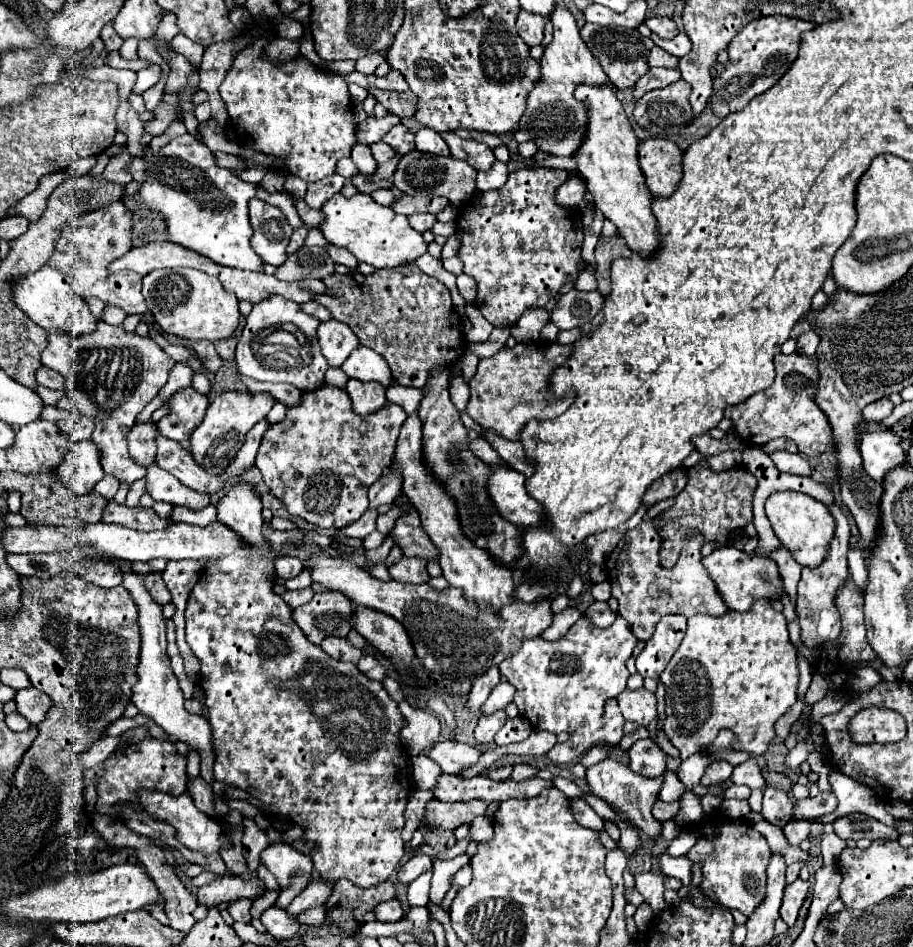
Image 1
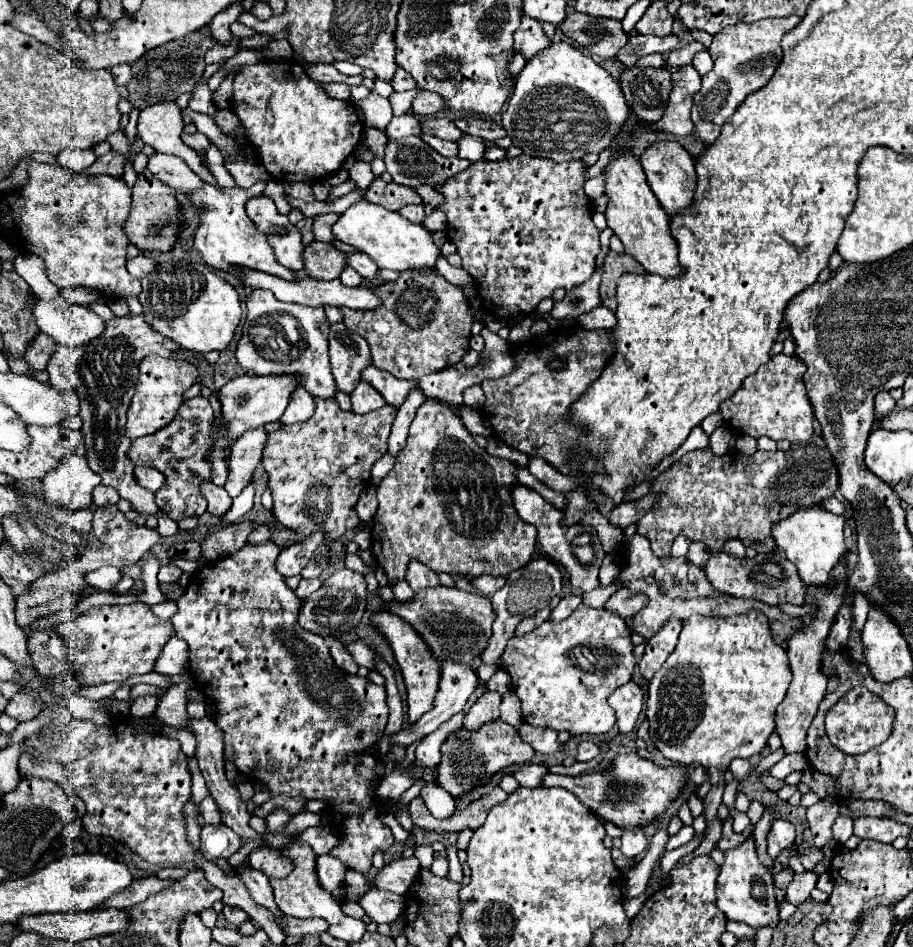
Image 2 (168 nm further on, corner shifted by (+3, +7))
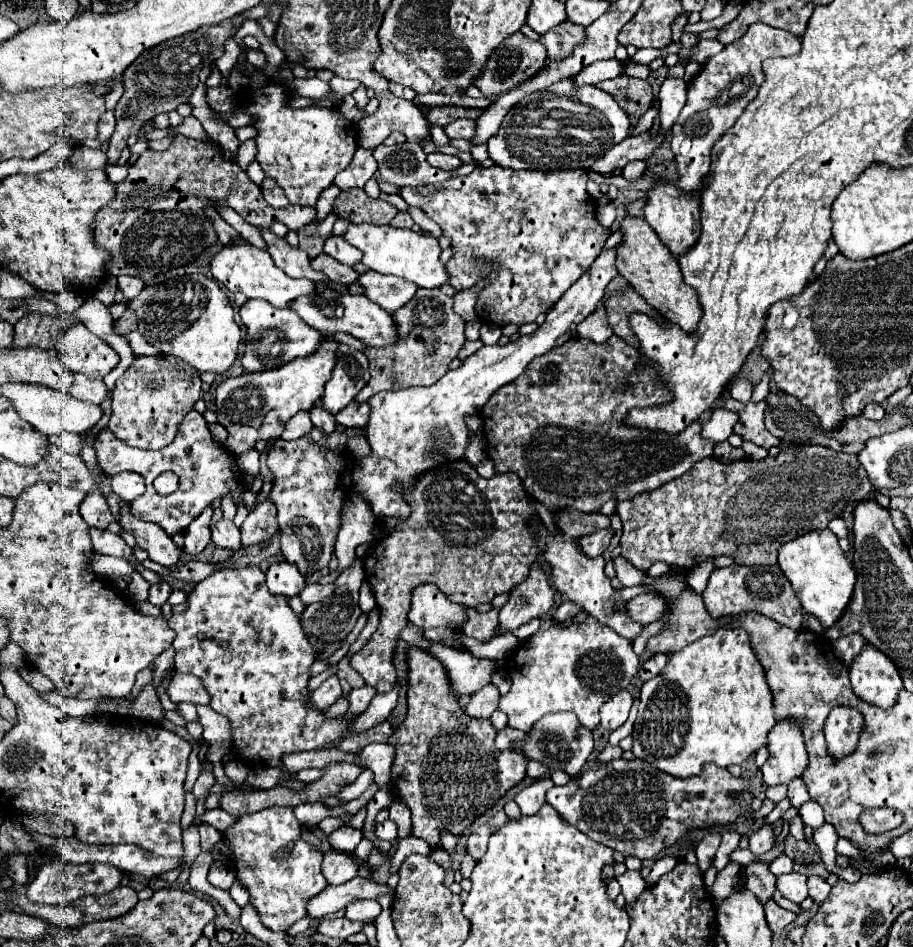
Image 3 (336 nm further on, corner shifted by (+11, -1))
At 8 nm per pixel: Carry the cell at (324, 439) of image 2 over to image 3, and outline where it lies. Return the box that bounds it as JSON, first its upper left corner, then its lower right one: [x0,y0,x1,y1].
[267,428,365,574]

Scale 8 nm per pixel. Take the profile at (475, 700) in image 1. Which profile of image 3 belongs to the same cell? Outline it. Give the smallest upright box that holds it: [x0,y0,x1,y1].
[499,568,553,634]

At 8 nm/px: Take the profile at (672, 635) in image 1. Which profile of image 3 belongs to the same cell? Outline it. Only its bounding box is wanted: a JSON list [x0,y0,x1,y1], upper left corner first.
[639,654,667,682]

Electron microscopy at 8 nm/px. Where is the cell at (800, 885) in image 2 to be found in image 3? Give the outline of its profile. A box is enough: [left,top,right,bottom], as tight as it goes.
[777,872,807,904]

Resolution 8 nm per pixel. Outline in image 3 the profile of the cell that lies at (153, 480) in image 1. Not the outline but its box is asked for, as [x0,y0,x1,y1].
[111,472,145,502]

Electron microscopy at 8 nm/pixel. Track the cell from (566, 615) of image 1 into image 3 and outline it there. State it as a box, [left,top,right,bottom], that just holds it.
[553,602,581,622]

